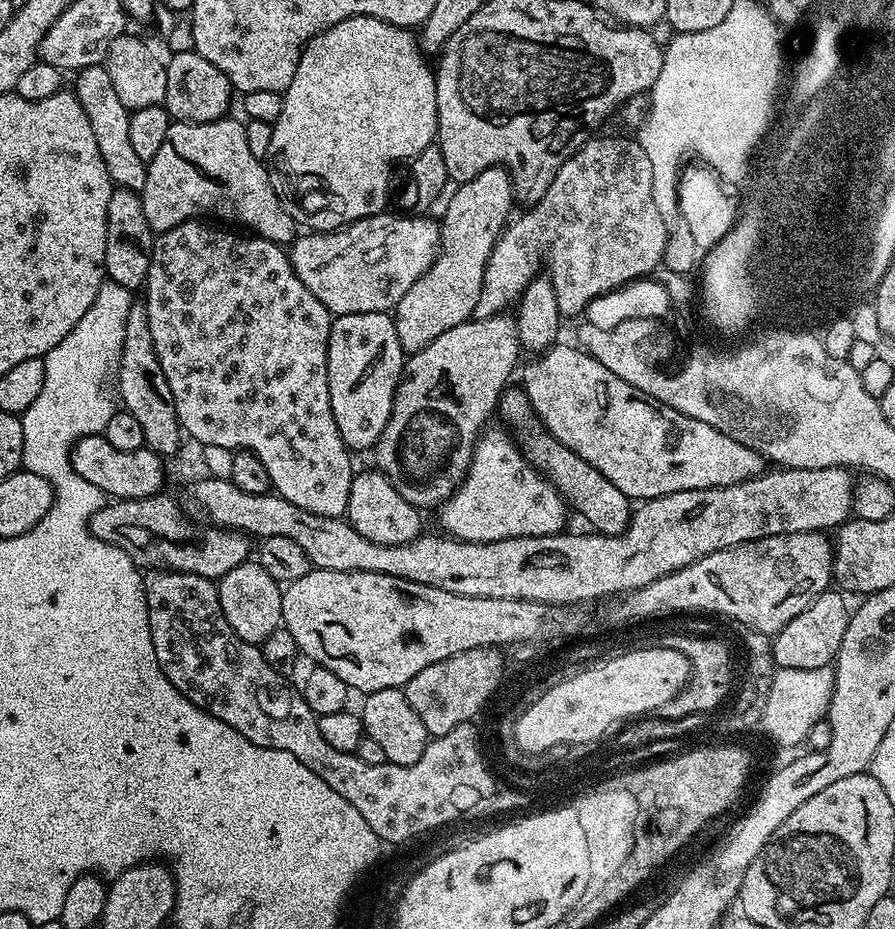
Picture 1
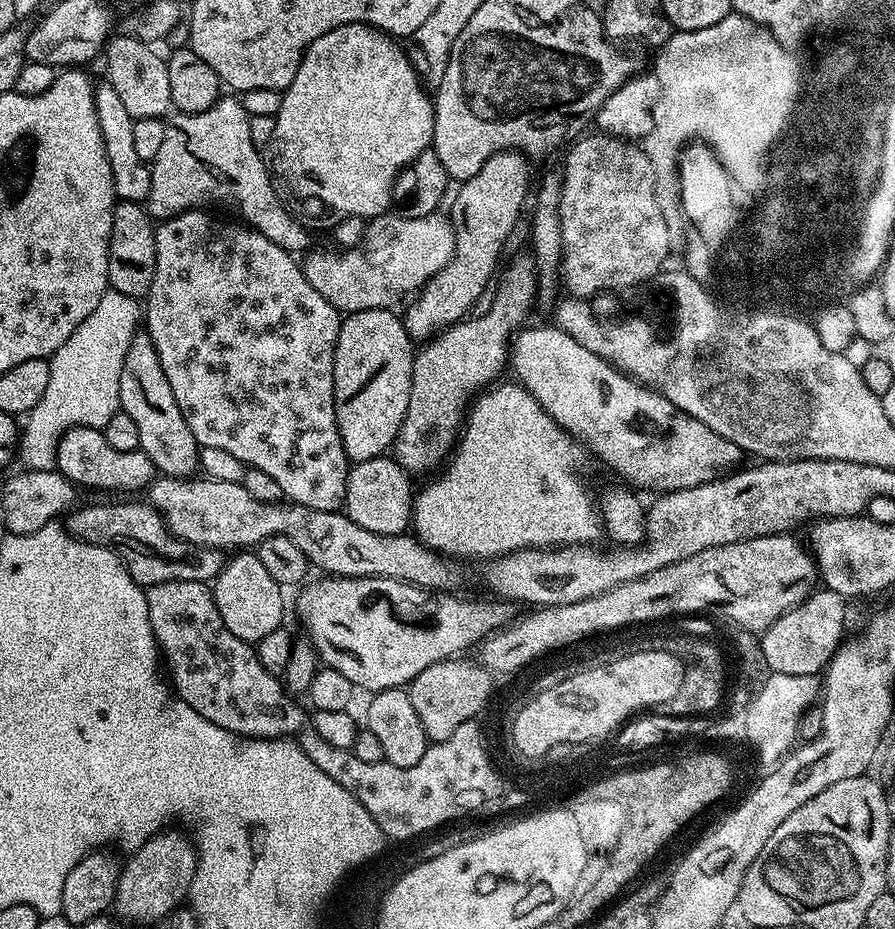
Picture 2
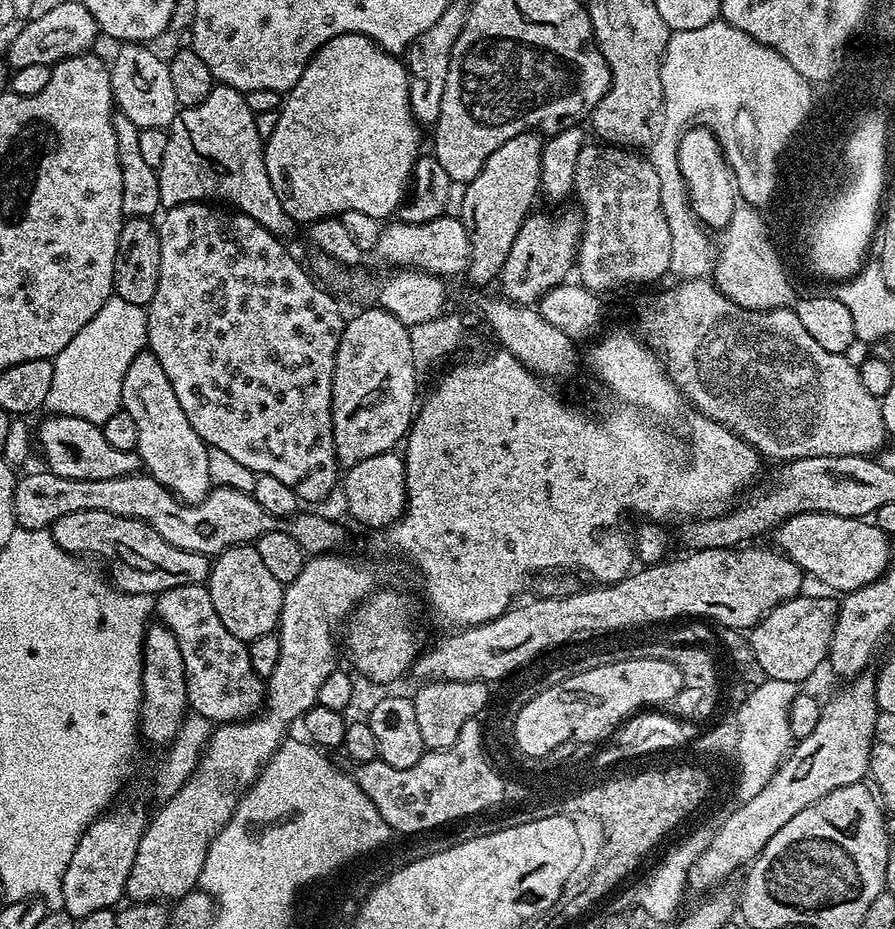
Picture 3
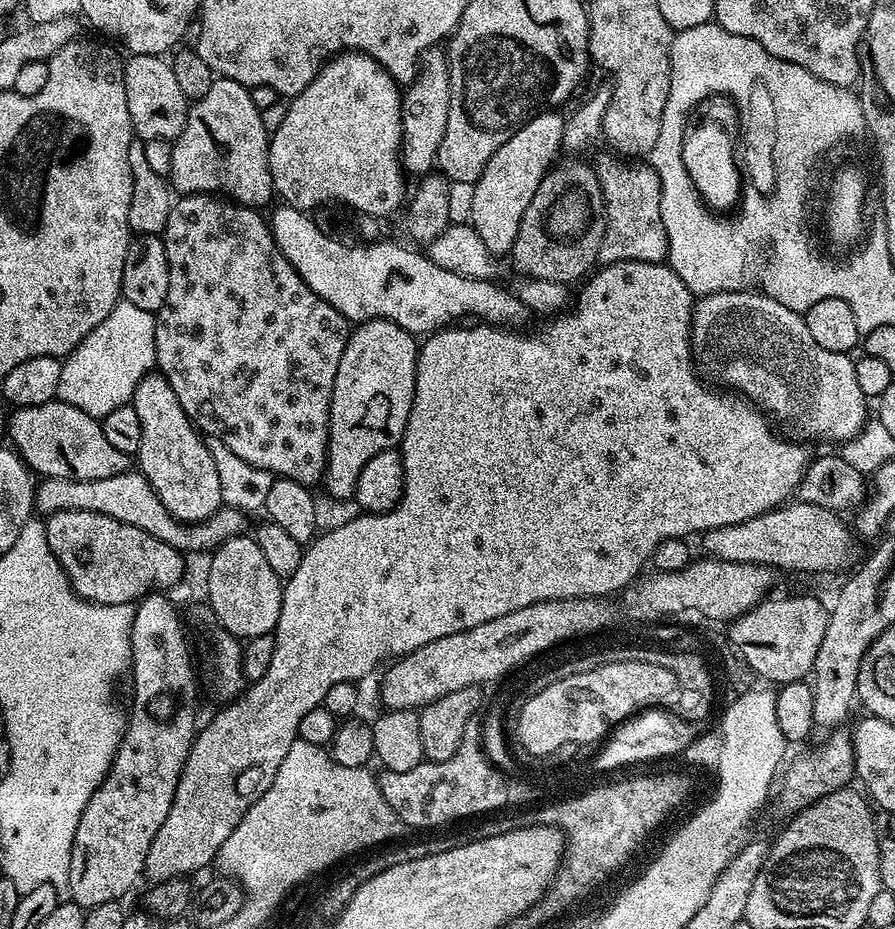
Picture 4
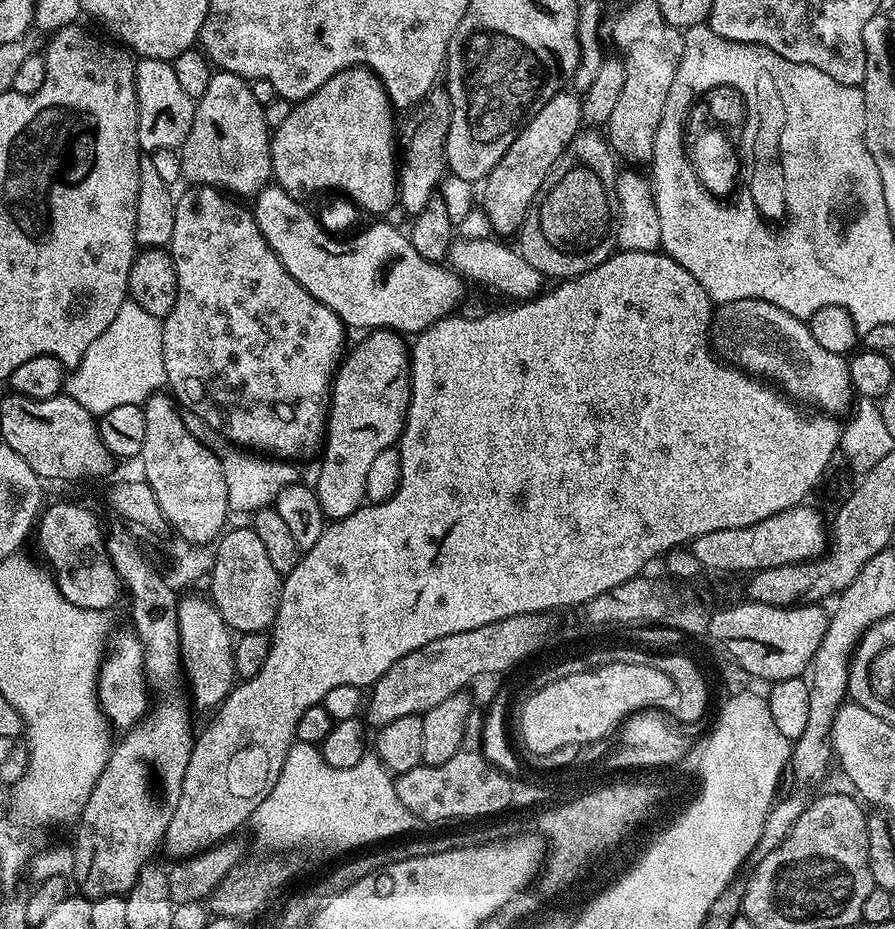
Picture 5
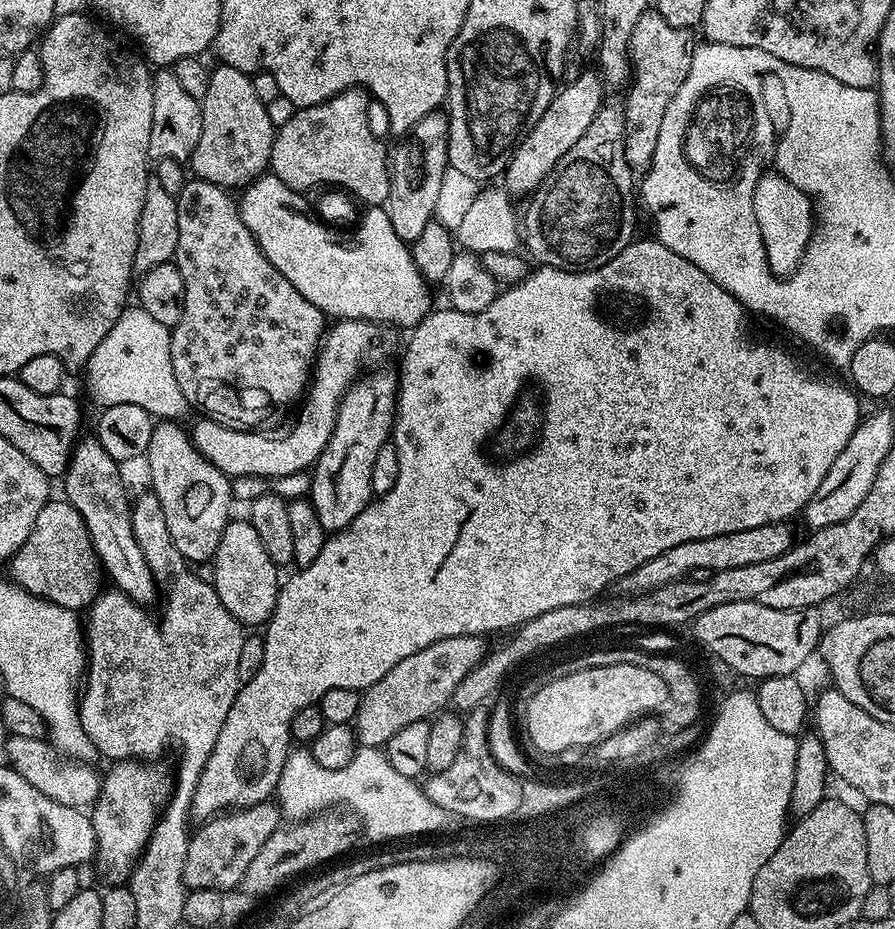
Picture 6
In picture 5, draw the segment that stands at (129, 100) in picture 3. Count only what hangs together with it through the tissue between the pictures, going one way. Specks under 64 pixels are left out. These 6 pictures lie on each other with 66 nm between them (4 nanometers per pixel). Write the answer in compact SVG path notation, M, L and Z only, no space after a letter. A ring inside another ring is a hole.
M141 59L136 65L136 78L138 81L138 95L140 98L140 150L141 153L151 154L158 150L181 149L190 134L190 126L194 126L196 101L182 90L178 78L174 75L171 63L167 60Z

